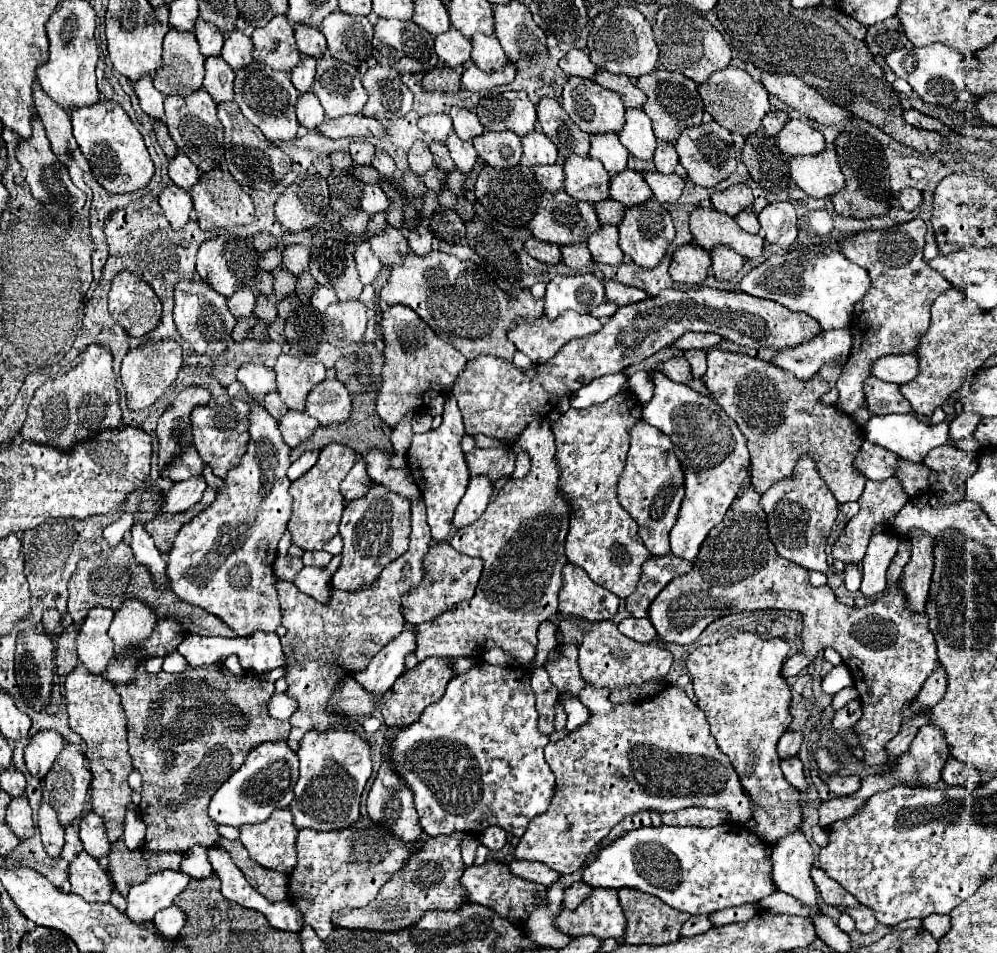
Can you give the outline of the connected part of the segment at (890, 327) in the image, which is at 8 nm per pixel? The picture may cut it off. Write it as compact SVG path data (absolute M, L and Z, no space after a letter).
M921 217L877 231L859 231L847 237L841 237L837 249L853 263L863 267L869 273L871 289L865 293L861 301L853 307L851 335L853 347L847 359L847 367L837 381L839 401L837 409L853 415L857 409L865 407L863 381L871 375L871 363L883 355L897 353L913 353L917 349L917 341L929 329L929 309L933 301L951 289L949 281L941 277L941 273L933 271L923 261L923 245L925 245L925 221Z

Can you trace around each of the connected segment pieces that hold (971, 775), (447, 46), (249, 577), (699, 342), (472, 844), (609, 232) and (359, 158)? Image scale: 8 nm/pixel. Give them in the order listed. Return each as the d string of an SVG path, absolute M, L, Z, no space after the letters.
M951 757L943 769L943 783L949 787L977 789L977 785L981 785L981 775L971 765L965 765L963 761Z
M449 29L435 37L435 53L445 65L463 65L471 59L471 43L459 29Z
M239 387L249 403L249 443L241 463L225 477L225 489L215 501L185 523L169 551L167 573L175 595L191 605L217 615L237 635L249 637L255 631L271 633L281 625L273 561L277 543L291 517L291 495L287 469L291 447L285 445L277 421Z
M685 333L681 335L671 347L687 351L687 349L711 349L721 341L719 335L715 333Z
M471 835L463 837L463 841L461 841L463 863L465 863L467 867L469 867L469 865L473 865L473 857L475 857L475 849L477 849L477 845L479 845L479 841L477 841L475 837L471 837Z
M601 225L597 233L591 233L587 239L589 251L597 263L619 265L623 261L623 251L617 245L619 233L615 225Z
M355 139L349 145L349 153L351 153L351 157L353 157L355 163L359 163L359 165L371 165L371 161L375 157L375 147L369 141Z

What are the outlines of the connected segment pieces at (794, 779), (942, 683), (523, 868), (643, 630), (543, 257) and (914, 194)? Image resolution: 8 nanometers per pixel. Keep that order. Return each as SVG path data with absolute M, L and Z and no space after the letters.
M795 755L795 757L787 757L787 759L781 759L781 771L785 775L785 779L797 787L799 791L805 791L807 789L807 781L805 781L805 775L803 775L803 765L801 765L801 759Z
M941 665L933 671L931 677L927 677L927 681L923 683L923 689L919 693L919 697L915 699L913 709L931 709L933 705L937 705L941 701L941 697L945 695L947 689L947 677L945 677L945 669L941 669Z
M507 861L509 869L513 869L513 873L521 879L527 879L527 881L533 881L533 883L539 883L539 885L551 885L559 879L559 873L557 871L551 871L549 867L545 867L545 863L539 863L539 861Z
M629 617L629 619L619 623L619 631L623 635L627 635L629 639L639 641L639 643L649 643L649 641L653 641L657 637L657 631L653 629L649 619L633 619L633 617Z
M529 237L525 243L523 243L525 251L541 261L541 263L559 263L561 261L561 251L559 251L559 245L549 245L545 241L537 241L535 237Z
M901 189L899 195L897 195L897 201L901 205L901 209L905 211L913 211L919 203L921 203L921 191L915 191L915 189Z

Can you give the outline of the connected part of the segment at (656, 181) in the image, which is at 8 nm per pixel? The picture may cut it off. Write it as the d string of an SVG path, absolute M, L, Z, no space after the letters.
M645 171L643 179L647 181L647 185L653 191L653 197L661 203L677 203L681 191L683 191L683 179L677 173L671 175L663 175L657 171Z

